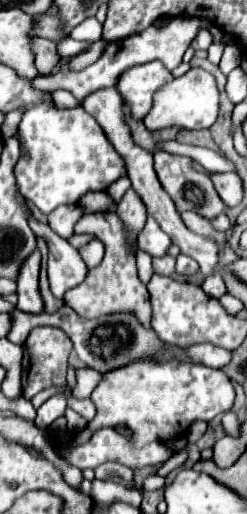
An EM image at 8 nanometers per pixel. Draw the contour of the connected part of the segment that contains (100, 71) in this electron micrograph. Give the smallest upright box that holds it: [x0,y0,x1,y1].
[33,17,199,101]

